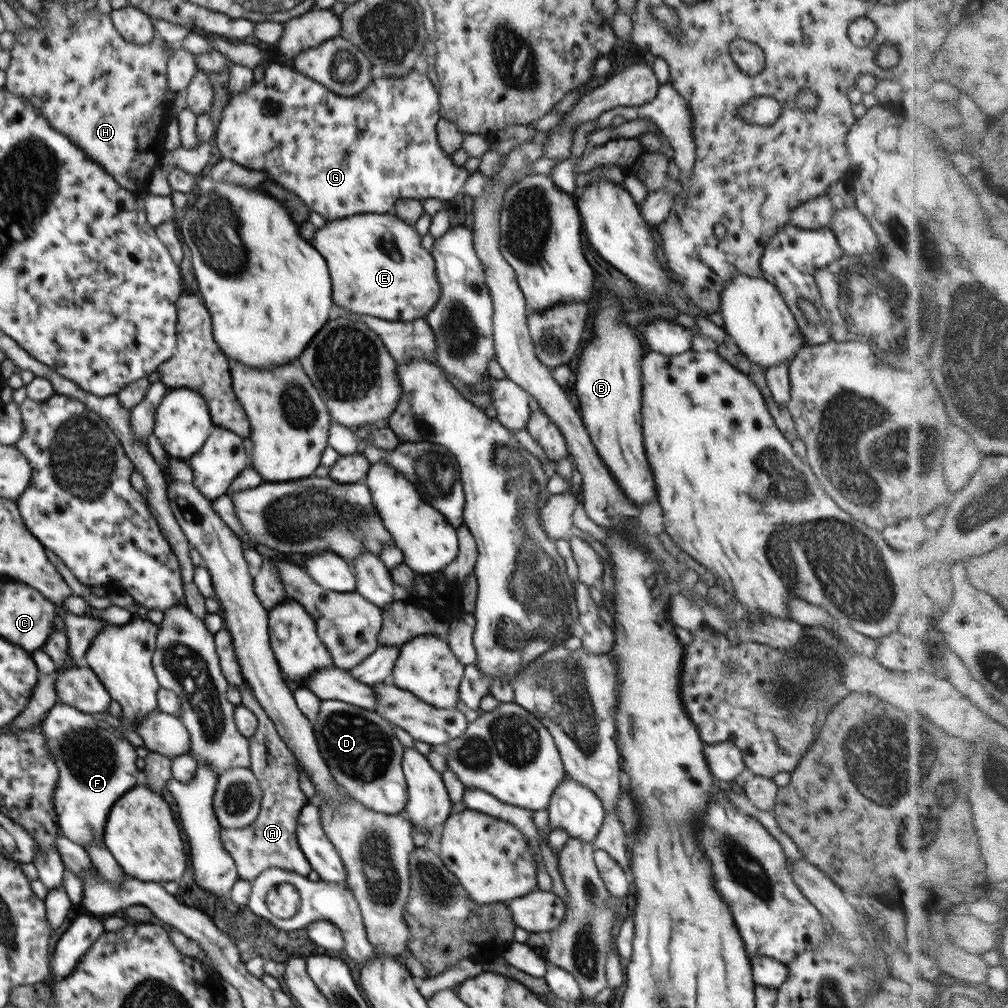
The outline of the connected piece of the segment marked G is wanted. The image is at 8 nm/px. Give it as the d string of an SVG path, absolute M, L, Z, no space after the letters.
M279 63L267 66L263 80L254 82L252 86L240 91L237 95L230 95L222 112L222 119L218 129L214 132L216 146L223 158L230 159L248 170L264 171L269 174L270 180L278 183L286 190L293 192L304 201L304 204L312 211L318 212L326 221L340 220L356 214L384 214L394 210L398 199L418 199L423 201L427 198L437 198L443 202L451 203L452 198L463 189L466 179L472 174L464 166L457 166L446 154L437 139L437 122L439 114L439 92L436 91L432 81L427 75L420 74L416 69L408 70L404 76L379 76L374 74L370 84L358 94L351 97L338 96L323 84L308 78L293 68L285 67Z

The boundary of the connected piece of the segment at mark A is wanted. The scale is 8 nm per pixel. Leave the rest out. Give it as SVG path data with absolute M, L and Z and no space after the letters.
M224 626L215 634L215 647L223 675L230 685L240 689L241 705L248 708L259 723L256 734L249 739L249 768L263 792L260 812L252 824L244 828L221 828L222 848L234 859L239 878L244 880L252 882L260 872L272 867L283 868L307 877L313 868L299 848L296 829L300 811L310 800L300 789L296 758L280 739L272 720L260 707L250 688L245 687L246 681L235 655L231 634Z

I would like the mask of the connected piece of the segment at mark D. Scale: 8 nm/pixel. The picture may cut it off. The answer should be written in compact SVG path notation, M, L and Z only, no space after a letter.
M338 699L321 701L319 714L312 724L320 755L326 763L326 767L330 769L334 781L342 786L345 792L376 812L396 814L405 808L408 800L408 786L406 786L402 768L404 746L396 737L392 724L376 712L358 708Z

